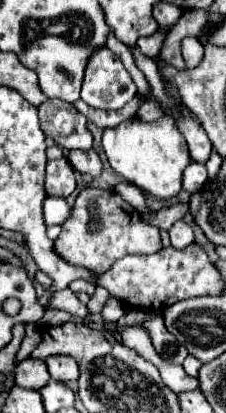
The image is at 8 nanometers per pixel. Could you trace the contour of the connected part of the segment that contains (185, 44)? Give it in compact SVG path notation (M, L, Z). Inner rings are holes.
M184 38L182 40L182 56L184 56L184 62L186 62L186 68L194 68L202 62L202 56L204 56L204 48L198 40L194 38Z

